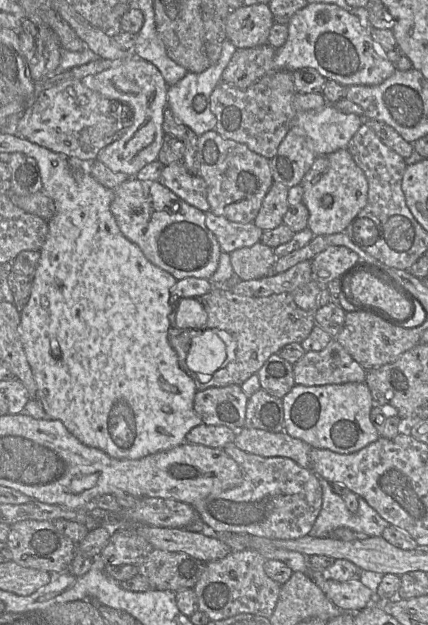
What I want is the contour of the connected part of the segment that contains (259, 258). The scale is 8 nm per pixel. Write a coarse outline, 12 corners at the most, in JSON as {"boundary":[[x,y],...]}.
{"boundary":[[262,242],[230,253],[235,278],[271,275],[276,259]]}

